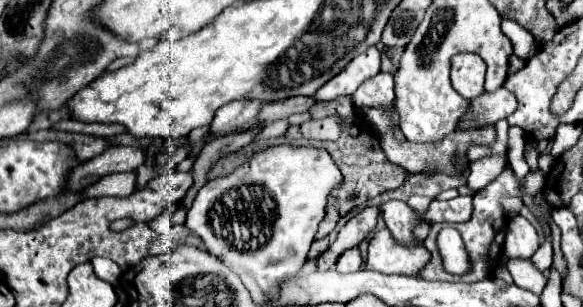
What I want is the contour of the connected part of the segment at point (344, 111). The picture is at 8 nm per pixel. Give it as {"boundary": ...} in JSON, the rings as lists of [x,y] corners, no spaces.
{"boundary":[[[340,97],[340,99],[334,99],[334,101],[328,101],[328,103],[314,103],[310,107],[310,115],[312,119],[322,119],[322,117],[330,117],[330,115],[338,115],[342,117],[342,135],[338,141],[334,143],[328,143],[328,147],[322,147],[326,149],[332,159],[336,161],[340,173],[342,173],[342,185],[338,185],[330,195],[328,195],[328,205],[326,205],[326,215],[318,227],[318,233],[316,233],[316,239],[322,239],[326,237],[334,227],[336,223],[348,213],[352,211],[356,205],[376,197],[376,195],[382,195],[386,191],[392,191],[392,189],[398,189],[402,183],[404,183],[404,169],[390,163],[380,147],[380,139],[374,132],[368,133],[368,131],[362,131],[356,126],[357,118],[359,115],[352,116],[352,107],[354,107],[354,101],[352,97]]]}

